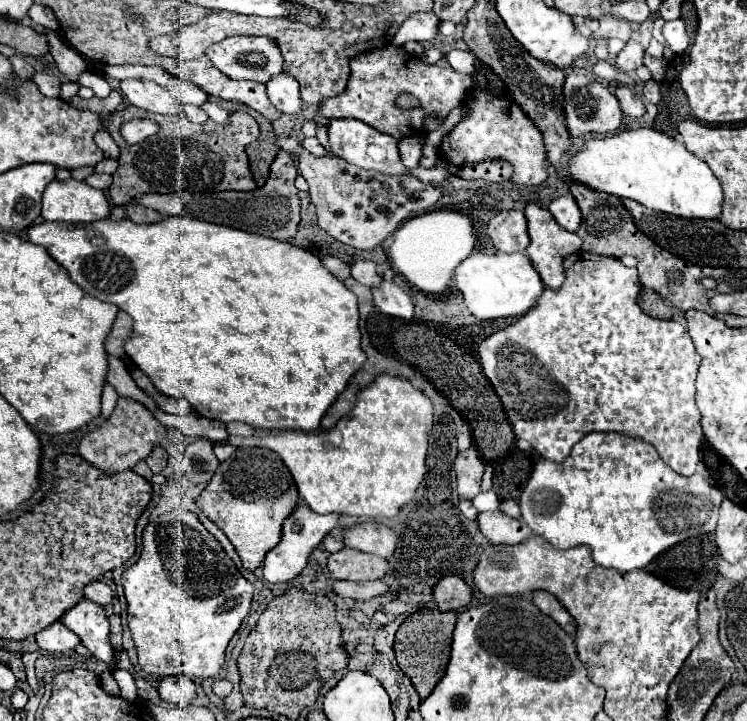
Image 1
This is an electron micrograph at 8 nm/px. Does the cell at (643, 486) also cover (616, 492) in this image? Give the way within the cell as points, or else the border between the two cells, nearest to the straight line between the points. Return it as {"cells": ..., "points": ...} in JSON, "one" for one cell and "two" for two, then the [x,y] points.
{"cells":"one","points":[[630,489]]}

